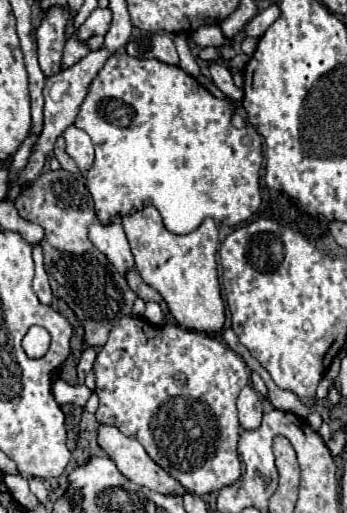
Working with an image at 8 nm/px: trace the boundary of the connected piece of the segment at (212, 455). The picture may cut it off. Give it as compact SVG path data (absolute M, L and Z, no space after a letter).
M123 316L111 328L111 334L109 334L107 344L99 350L97 360L93 364L93 372L95 372L95 382L97 382L95 394L99 396L99 408L95 412L99 424L117 426L125 436L131 436L131 438L139 440L143 444L145 452L153 458L153 462L159 464L165 472L169 472L177 482L181 482L187 492L193 492L197 496L203 496L203 494L209 494L213 490L221 490L227 484L233 484L241 476L241 464L239 464L239 456L237 456L237 440L239 440L241 426L239 426L239 420L237 420L235 398L237 398L237 392L249 382L249 370L247 370L247 364L243 362L243 358L239 354L235 354L225 342L215 340L213 336L209 336L205 332L195 332L195 330L187 330L187 328L183 330L181 326L169 326L169 324L159 328L159 326L149 324L145 318L139 318L139 316Z

